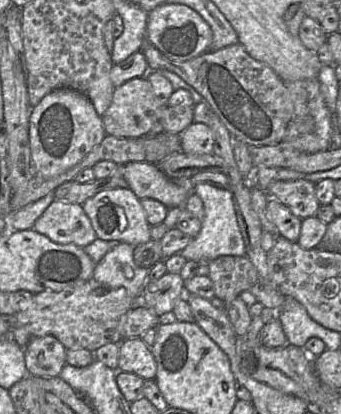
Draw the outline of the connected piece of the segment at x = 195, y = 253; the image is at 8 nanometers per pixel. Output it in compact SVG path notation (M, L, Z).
M199 183L195 185L194 193L203 201L205 216L199 234L178 254L186 260L199 263L209 263L219 256L246 256L246 247L235 213L233 193L229 188Z

